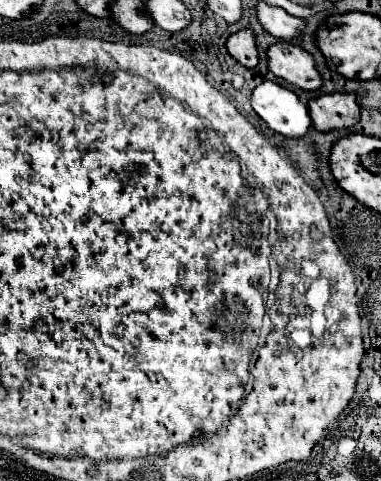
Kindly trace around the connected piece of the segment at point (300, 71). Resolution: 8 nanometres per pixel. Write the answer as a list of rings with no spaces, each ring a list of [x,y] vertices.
[[[280,41],[270,45],[266,53],[268,53],[268,69],[276,77],[304,91],[316,91],[322,87],[322,77],[314,67],[314,59],[302,47]]]

